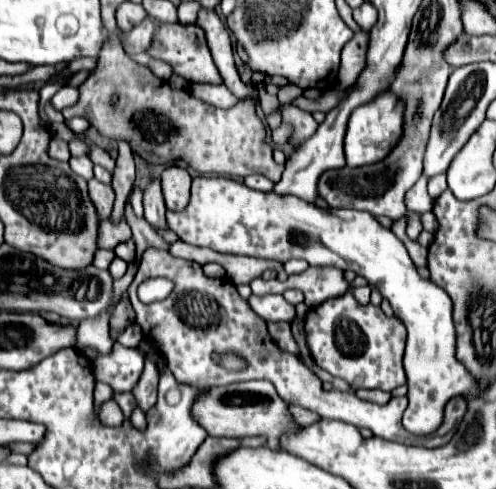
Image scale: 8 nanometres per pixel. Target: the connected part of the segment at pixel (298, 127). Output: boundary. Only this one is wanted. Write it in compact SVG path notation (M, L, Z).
M293 104L283 106L283 122L291 122L291 130L293 130L293 132L289 139L289 144L291 144L293 148L299 146L299 143L304 142L313 135L319 126L309 112L299 110L299 108L293 106Z

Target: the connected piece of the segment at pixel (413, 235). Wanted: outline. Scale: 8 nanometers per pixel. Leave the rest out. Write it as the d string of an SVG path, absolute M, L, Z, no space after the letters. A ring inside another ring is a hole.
M411 212L411 222L407 222L407 236L411 240L417 240L417 236L421 234L423 226L421 226L421 214L419 212Z

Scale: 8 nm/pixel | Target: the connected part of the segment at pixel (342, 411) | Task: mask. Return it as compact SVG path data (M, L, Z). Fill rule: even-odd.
M151 248L141 254L139 272L133 284L129 286L129 300L135 310L135 322L141 326L145 338L157 344L175 380L187 386L225 386L243 380L269 380L287 404L299 404L319 414L321 418L343 420L357 428L369 428L375 436L385 440L395 440L401 444L423 448L445 446L451 440L455 426L461 422L463 412L467 412L465 396L451 398L445 406L445 420L441 428L431 436L413 436L401 426L401 412L407 406L405 398L391 398L389 404L379 406L357 398L353 392L323 390L321 380L313 372L309 374L307 366L303 366L295 354L289 354L275 346L275 342L269 336L267 322L251 310L247 300L239 296L231 280L207 278L197 262L175 258L165 250ZM149 278L167 278L175 284L175 288L165 300L143 304L137 298L137 286ZM215 350L235 350L249 362L249 366L241 372L227 372L211 360L211 354Z

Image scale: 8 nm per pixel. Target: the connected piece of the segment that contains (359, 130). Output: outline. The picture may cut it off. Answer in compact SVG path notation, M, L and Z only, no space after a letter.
M385 90L375 98L375 102L367 102L367 106L357 106L351 112L351 118L347 122L347 134L345 134L345 156L347 166L367 166L381 162L395 142L399 142L399 134L403 134L403 100L391 94L391 90Z

